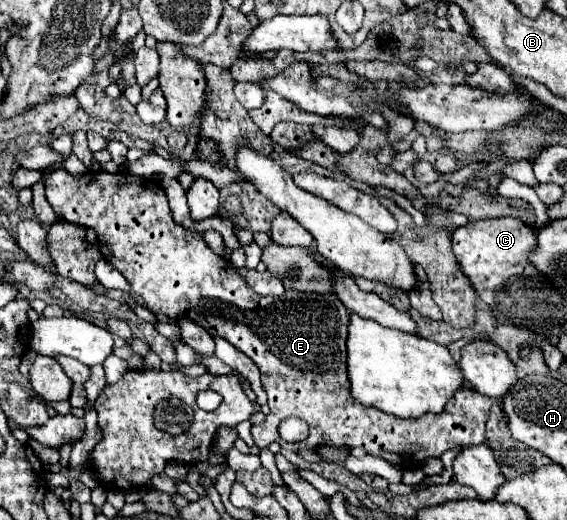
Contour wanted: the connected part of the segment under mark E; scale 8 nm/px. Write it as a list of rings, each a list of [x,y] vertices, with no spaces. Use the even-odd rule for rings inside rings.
[[[54,169],[46,177],[44,187],[46,199],[60,219],[96,231],[102,257],[126,277],[134,293],[146,301],[152,313],[166,315],[170,319],[186,315],[198,325],[202,325],[212,337],[218,335],[226,339],[258,365],[262,373],[262,387],[268,393],[270,407],[266,419],[258,427],[252,427],[252,437],[260,449],[268,447],[270,443],[280,443],[288,451],[316,447],[362,447],[368,455],[382,457],[384,461],[398,465],[400,469],[416,469],[426,459],[442,457],[446,449],[454,449],[456,445],[468,447],[484,443],[484,431],[492,399],[480,395],[478,391],[462,387],[446,403],[444,413],[428,413],[420,419],[408,421],[382,413],[380,409],[366,407],[358,403],[354,397],[350,397],[350,381],[346,377],[348,309],[342,305],[336,293],[286,291],[282,297],[260,297],[258,293],[248,289],[238,269],[224,257],[216,255],[196,231],[188,231],[182,225],[174,223],[168,207],[168,197],[156,181],[106,171],[88,171],[84,175],[74,177],[66,169]],[[286,417],[304,419],[310,427],[308,439],[300,443],[284,441],[278,435],[278,423]]]

